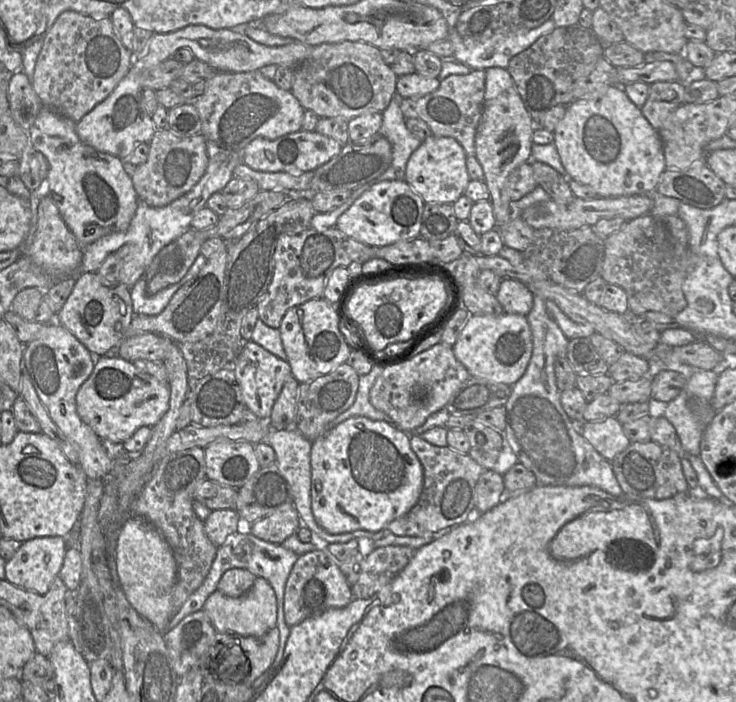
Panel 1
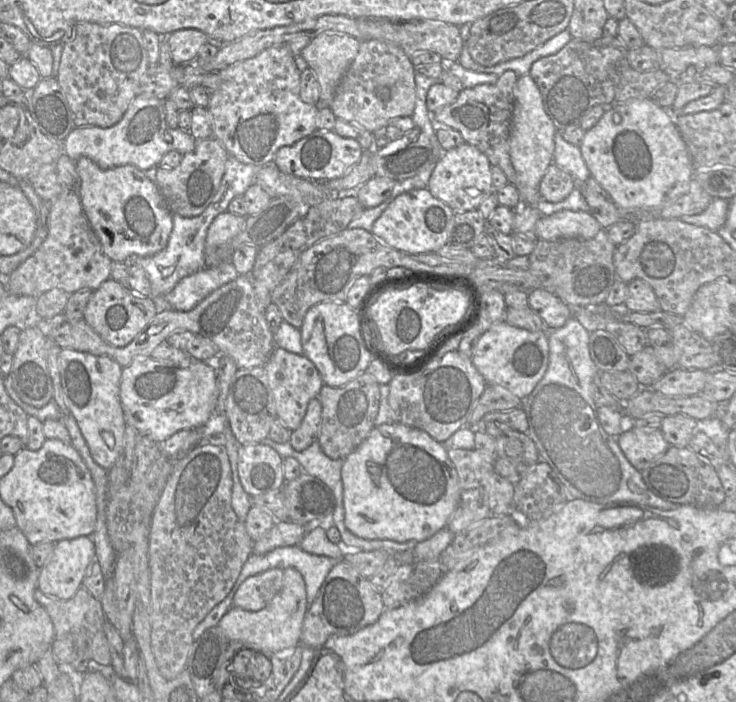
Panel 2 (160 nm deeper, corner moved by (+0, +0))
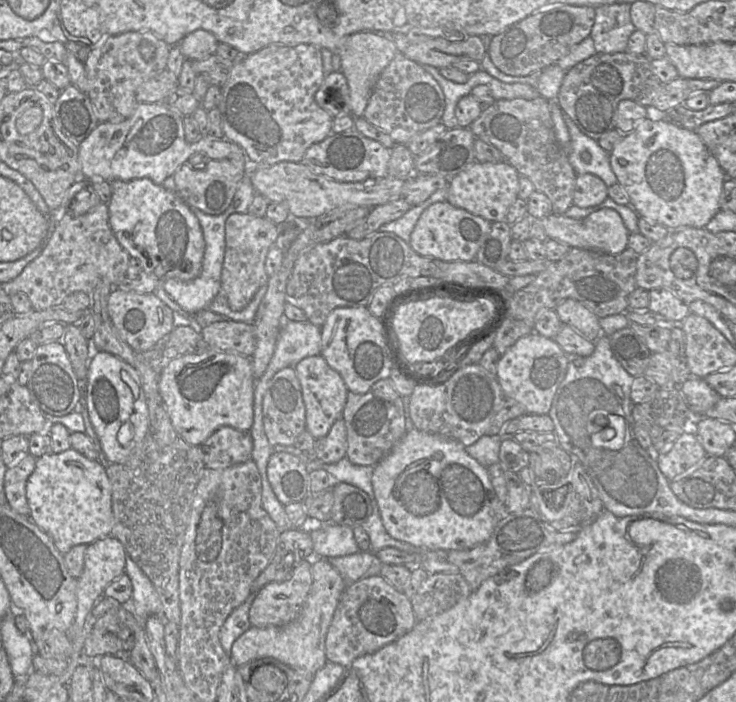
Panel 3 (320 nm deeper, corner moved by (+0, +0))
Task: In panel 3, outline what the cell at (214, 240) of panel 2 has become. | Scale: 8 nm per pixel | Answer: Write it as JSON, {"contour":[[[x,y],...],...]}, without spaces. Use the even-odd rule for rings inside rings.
{"contour":[[[233,213],[225,222],[225,253],[221,271],[221,292],[232,309],[242,311],[252,301],[258,290],[277,272],[284,251],[273,246],[281,231],[277,224],[247,213]]]}

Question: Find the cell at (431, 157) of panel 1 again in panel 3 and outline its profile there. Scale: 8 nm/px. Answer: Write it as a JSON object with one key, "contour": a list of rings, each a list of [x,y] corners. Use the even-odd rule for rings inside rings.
{"contour":[[[476,161],[453,176],[447,186],[447,202],[491,222],[504,221],[509,208],[519,199],[521,175],[508,162]]]}

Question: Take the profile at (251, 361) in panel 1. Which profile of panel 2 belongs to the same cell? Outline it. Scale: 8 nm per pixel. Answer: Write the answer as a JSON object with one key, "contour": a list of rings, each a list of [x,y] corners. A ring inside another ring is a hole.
{"contour":[[[277,346],[263,367],[274,395],[278,421],[292,431],[297,429],[305,417],[309,402],[317,398],[324,386],[319,371],[305,355],[295,354]]]}

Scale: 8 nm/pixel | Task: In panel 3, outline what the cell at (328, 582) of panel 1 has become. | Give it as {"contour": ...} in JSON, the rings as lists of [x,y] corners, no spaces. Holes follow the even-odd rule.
{"contour":[[[382,576],[363,577],[347,584],[336,606],[325,640],[326,658],[350,668],[357,658],[398,640],[417,623],[410,599]]]}

